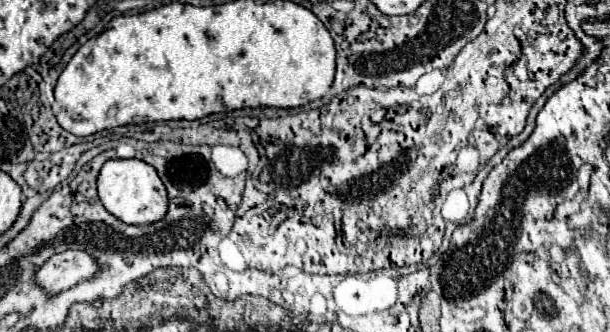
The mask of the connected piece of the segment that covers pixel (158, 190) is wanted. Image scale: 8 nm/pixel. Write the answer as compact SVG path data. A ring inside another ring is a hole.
M137 158L107 160L99 172L97 188L99 188L99 200L105 206L105 210L125 224L139 226L139 224L159 222L165 218L169 208L167 188L161 182L157 170L151 164Z

